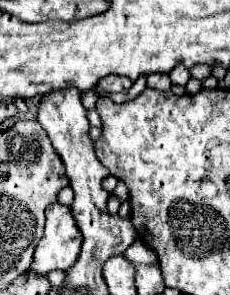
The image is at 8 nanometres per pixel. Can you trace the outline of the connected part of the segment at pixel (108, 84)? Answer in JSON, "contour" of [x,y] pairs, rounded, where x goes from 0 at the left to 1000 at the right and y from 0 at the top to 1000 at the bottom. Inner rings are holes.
{"contour":[[[461,254],[461,261],[443,261],[435,281],[426,281],[426,295],[452,302],[452,308],[470,308],[470,315],[557,308],[565,288],[574,288],[574,275],[548,268],[548,261],[522,261],[522,254]]]}

